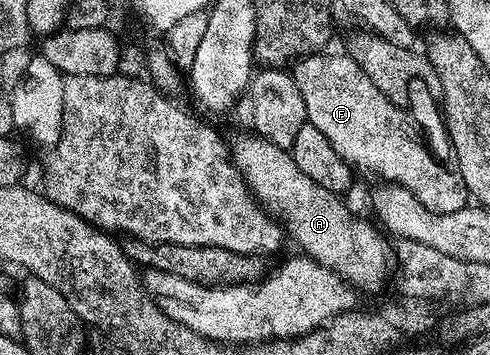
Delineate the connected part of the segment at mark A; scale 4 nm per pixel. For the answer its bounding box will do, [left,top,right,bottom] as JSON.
[229,135,393,289]

